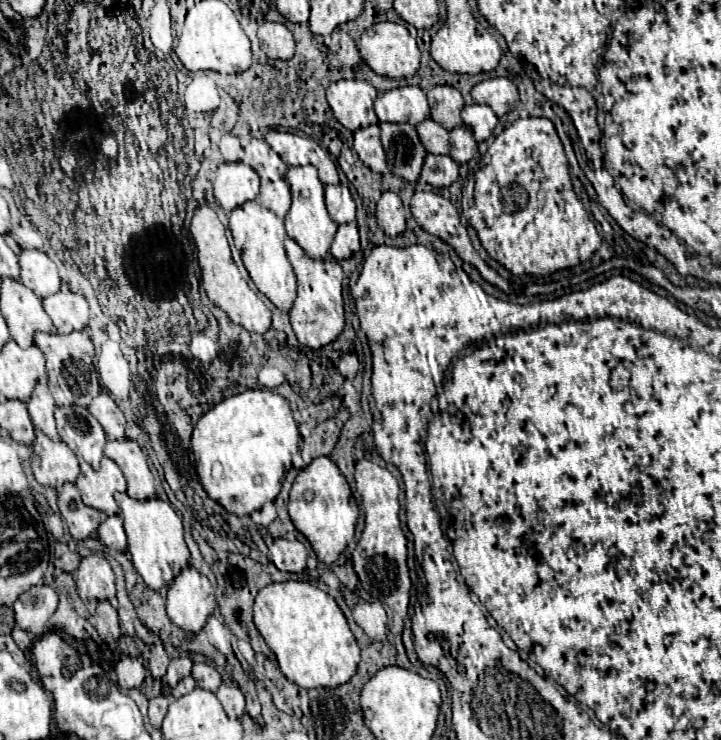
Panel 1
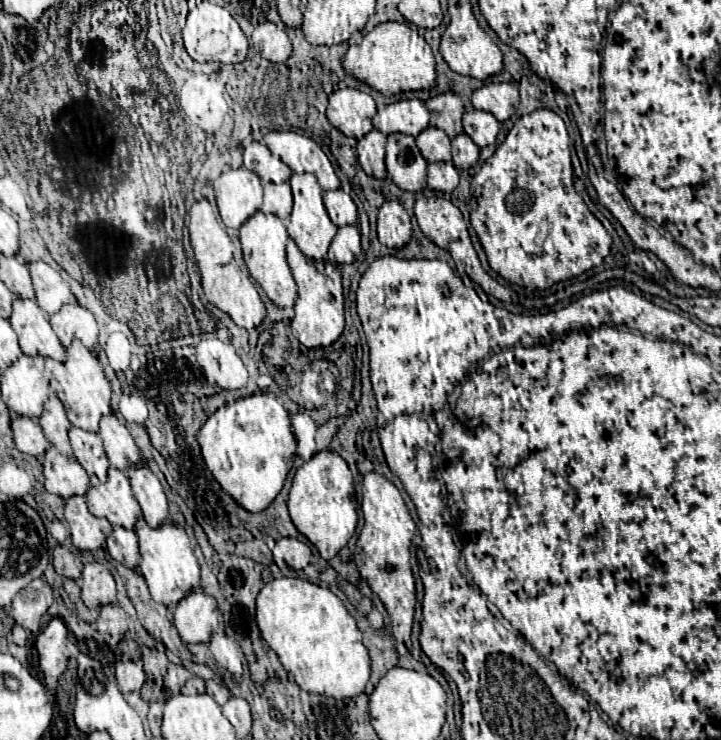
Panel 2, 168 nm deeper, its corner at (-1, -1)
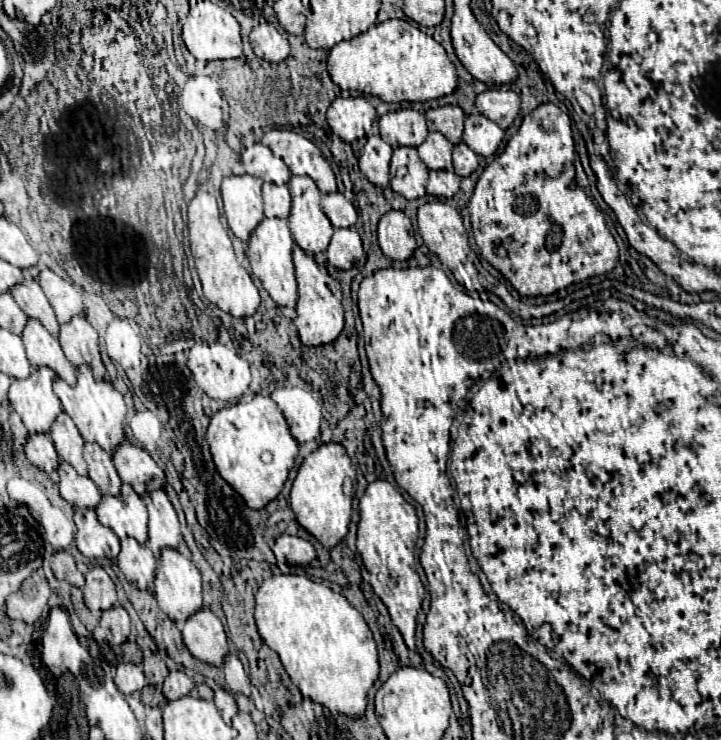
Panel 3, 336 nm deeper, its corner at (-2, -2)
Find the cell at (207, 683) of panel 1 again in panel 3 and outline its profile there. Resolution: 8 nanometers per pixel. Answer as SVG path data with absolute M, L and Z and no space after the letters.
M216 687L216 689L214 689L214 703L216 703L218 711L222 713L224 721L226 721L226 723L230 723L230 719L232 719L232 717L234 717L234 713L238 711L236 701L234 701L234 697L232 697L232 693L228 693L228 691L226 691L226 689L222 689L222 687Z

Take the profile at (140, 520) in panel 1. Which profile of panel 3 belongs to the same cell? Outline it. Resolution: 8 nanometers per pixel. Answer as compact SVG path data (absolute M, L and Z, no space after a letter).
M172 547L162 549L162 553L158 555L154 597L158 601L158 607L178 625L184 623L192 613L196 613L202 607L202 579L200 579L200 571L196 569L190 557L182 555Z

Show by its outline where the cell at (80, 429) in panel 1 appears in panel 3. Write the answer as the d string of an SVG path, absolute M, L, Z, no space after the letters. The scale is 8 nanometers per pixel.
M84 443L84 459L88 463L88 477L98 485L98 489L102 493L118 495L122 481L110 453L106 453L98 443Z

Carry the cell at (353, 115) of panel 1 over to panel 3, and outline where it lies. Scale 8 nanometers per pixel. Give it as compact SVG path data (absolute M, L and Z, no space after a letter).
M336 97L328 107L326 119L332 133L352 143L356 139L366 137L372 131L376 109L364 97Z

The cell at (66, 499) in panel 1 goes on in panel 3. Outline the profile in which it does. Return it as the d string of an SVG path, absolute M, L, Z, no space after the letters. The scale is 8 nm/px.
M74 507L74 523L78 527L76 547L80 549L82 555L94 557L94 559L100 559L100 557L116 559L120 551L118 535L96 519L94 509Z

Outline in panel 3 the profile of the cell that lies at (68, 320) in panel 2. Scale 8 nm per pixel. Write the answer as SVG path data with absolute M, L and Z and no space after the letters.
M76 315L68 323L62 323L58 339L60 339L60 345L66 353L66 357L70 359L70 363L74 367L88 363L94 371L94 377L98 377L98 379L106 377L106 367L100 359L98 333L88 323L86 317Z

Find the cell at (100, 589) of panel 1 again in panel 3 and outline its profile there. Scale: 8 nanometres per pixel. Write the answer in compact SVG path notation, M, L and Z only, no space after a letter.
M92 567L86 573L86 585L84 585L84 603L92 613L100 613L104 609L110 609L116 603L116 587L110 575L100 567Z

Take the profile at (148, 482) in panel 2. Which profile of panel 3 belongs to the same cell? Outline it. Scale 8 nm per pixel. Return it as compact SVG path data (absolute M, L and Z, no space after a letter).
M156 489L156 491L144 493L142 499L150 513L148 547L154 551L154 555L158 555L158 551L162 547L178 549L182 533L180 533L180 523L178 523L176 511L174 511L168 495L162 489Z

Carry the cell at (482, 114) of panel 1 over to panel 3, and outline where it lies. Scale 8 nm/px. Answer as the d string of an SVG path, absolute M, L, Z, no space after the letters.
M472 113L464 121L464 143L482 157L490 157L500 141L504 139L504 131L480 113Z

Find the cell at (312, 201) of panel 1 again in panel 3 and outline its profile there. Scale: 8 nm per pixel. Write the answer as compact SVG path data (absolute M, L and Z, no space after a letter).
M292 177L290 183L292 195L292 213L288 217L288 227L294 235L294 241L308 253L316 255L326 251L334 227L330 227L330 219L320 207L322 193L312 177Z

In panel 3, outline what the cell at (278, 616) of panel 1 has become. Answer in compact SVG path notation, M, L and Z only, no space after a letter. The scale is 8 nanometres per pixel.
M274 575L266 579L256 593L256 625L260 637L272 651L280 655L286 673L304 697L310 697L312 701L336 713L344 713L350 717L362 715L362 711L366 709L368 689L374 685L380 667L372 631L368 629L362 615L346 601L346 597L334 593L322 583L314 583L308 577Z

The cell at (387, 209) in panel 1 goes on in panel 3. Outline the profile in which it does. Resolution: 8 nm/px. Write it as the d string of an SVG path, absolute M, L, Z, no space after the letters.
M394 209L384 213L378 223L378 243L386 257L406 261L416 249L410 219L402 211Z

